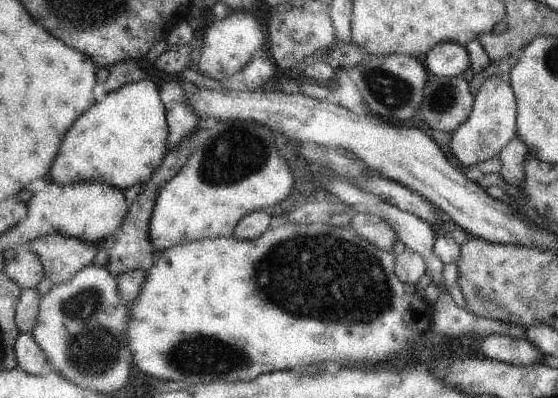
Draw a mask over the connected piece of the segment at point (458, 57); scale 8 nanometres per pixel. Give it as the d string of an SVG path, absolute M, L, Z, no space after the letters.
M457 43L438 44L422 59L429 74L445 78L463 76L471 64L467 47Z

